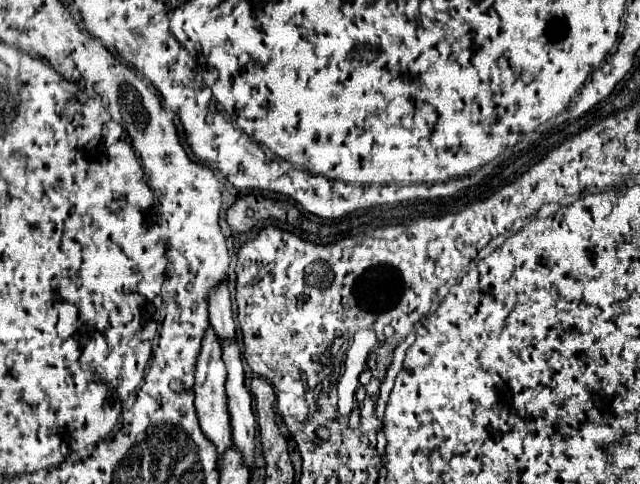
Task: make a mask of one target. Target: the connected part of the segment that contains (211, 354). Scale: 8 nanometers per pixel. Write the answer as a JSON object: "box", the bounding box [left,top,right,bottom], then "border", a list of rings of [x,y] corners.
{"box":[195,325,233,455],"border":[[[211,325],[207,327],[207,333],[203,335],[203,349],[199,351],[197,359],[197,369],[195,369],[195,409],[199,417],[199,425],[203,433],[215,443],[217,453],[221,455],[227,451],[233,441],[231,441],[231,425],[229,425],[229,413],[227,413],[227,395],[225,395],[225,365],[221,361],[221,345],[215,339],[215,331],[211,331]]]}

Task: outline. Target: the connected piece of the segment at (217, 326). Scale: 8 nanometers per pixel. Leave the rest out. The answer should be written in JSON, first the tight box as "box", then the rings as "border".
{"box":[209,279,235,339],"border":[[[223,279],[215,291],[209,295],[209,321],[213,329],[217,331],[219,339],[227,339],[235,335],[235,321],[231,311],[231,299],[229,299],[229,279]]]}

